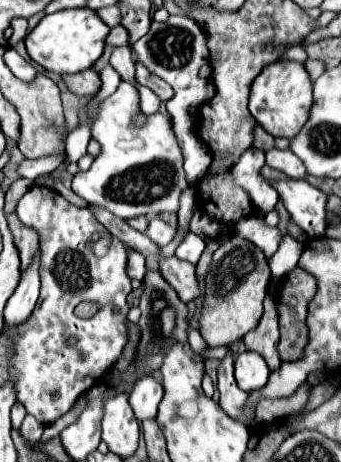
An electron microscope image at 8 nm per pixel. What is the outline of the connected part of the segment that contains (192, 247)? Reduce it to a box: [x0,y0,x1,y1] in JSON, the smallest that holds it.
[175,234,205,264]

